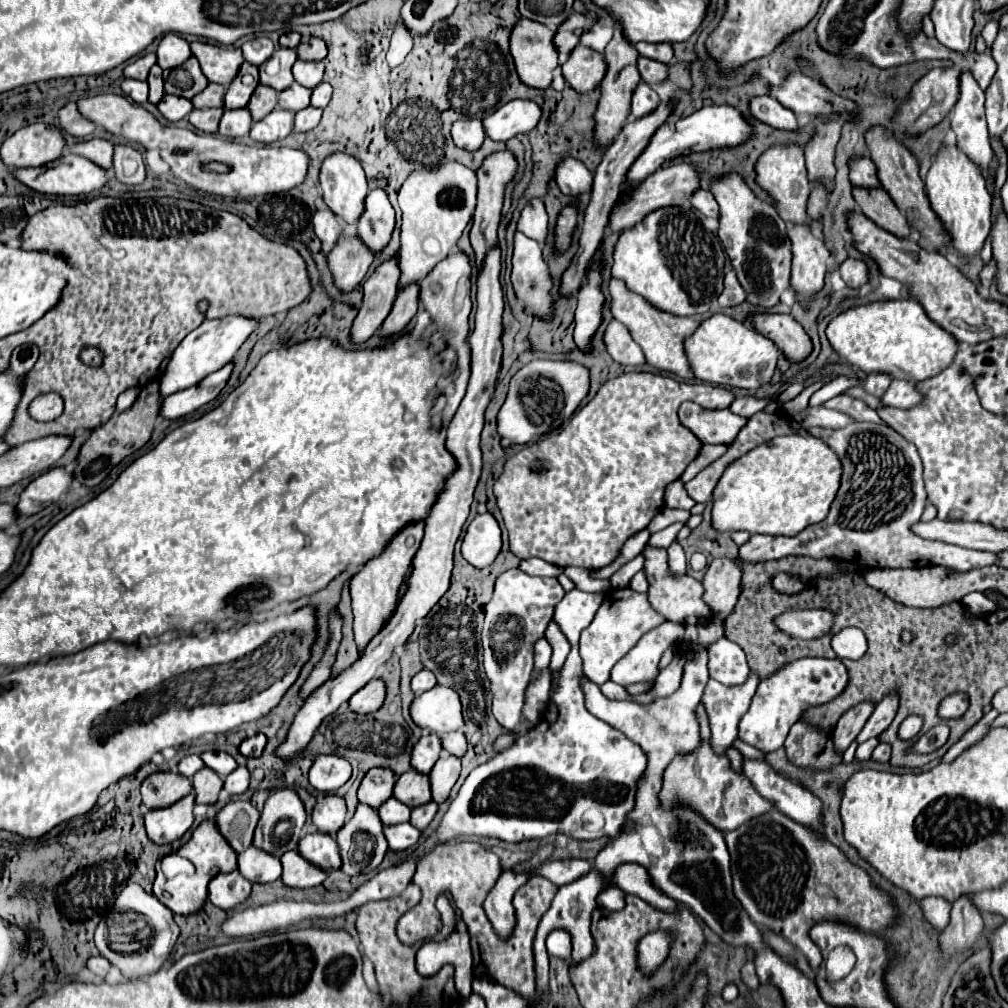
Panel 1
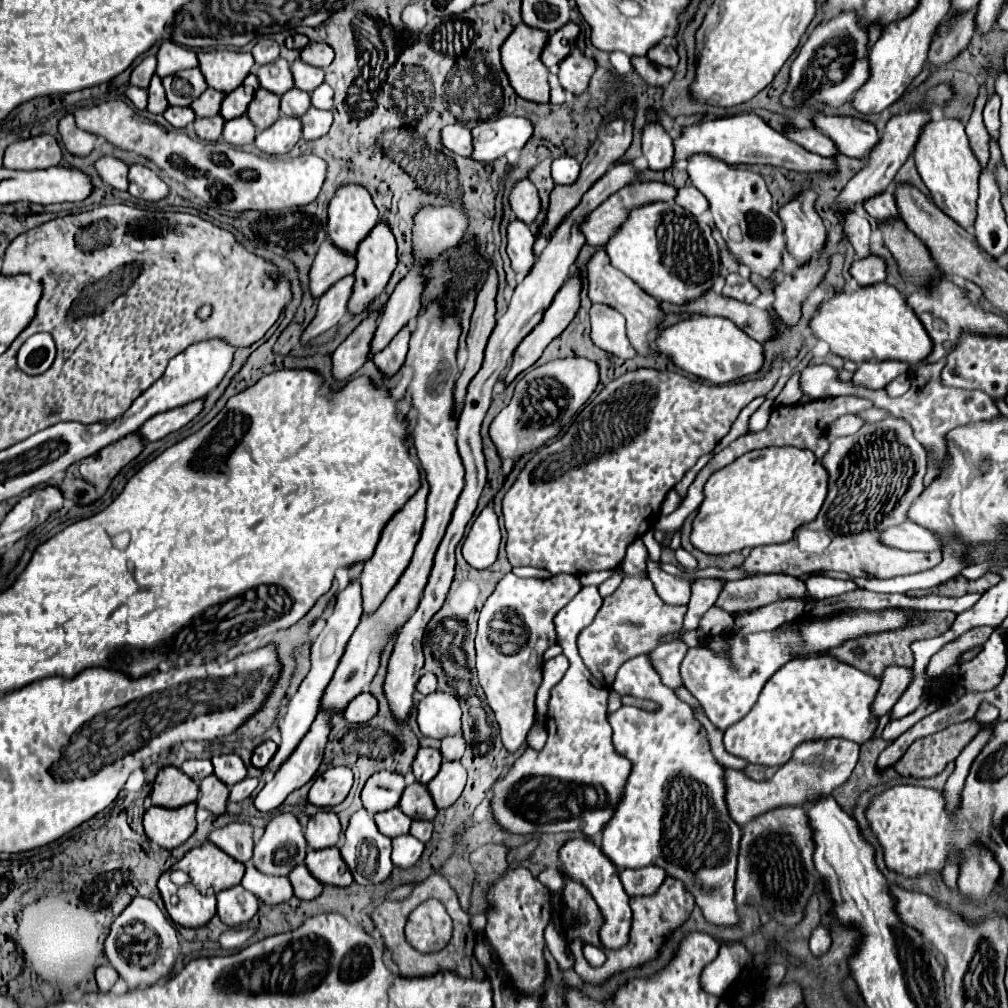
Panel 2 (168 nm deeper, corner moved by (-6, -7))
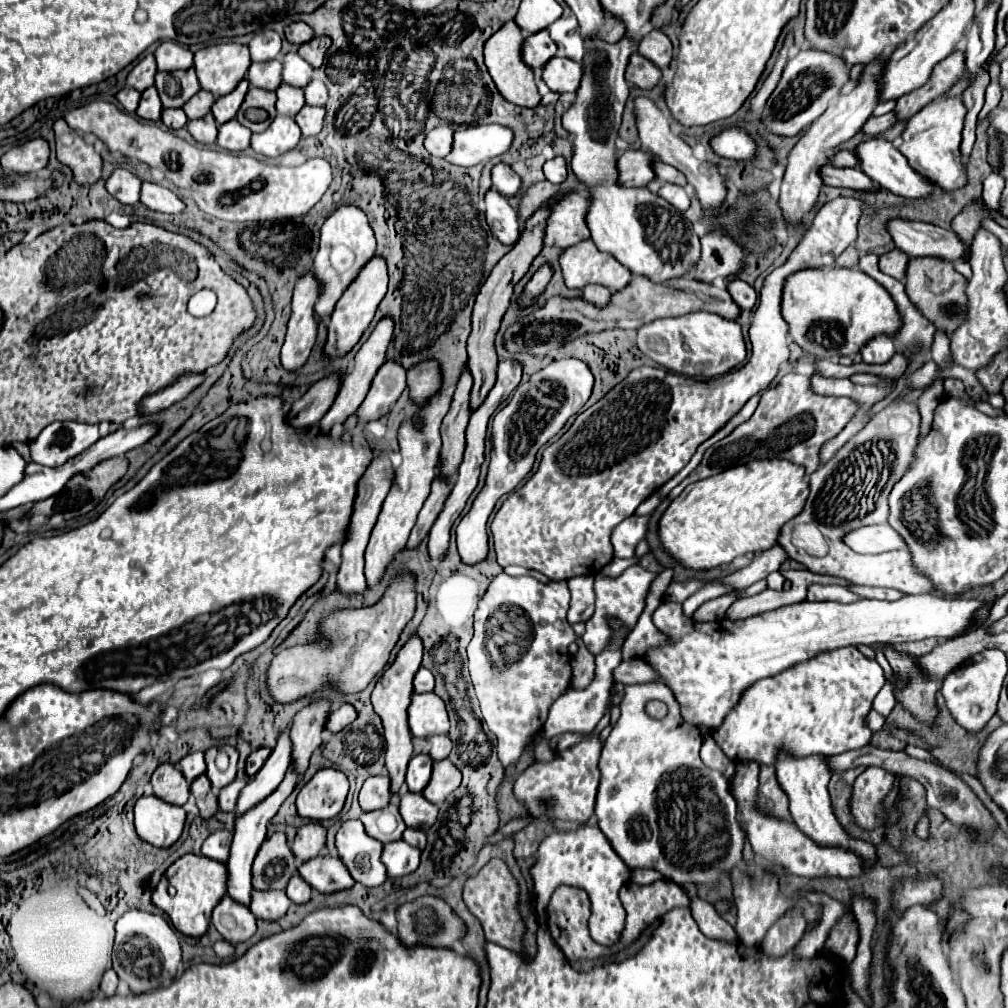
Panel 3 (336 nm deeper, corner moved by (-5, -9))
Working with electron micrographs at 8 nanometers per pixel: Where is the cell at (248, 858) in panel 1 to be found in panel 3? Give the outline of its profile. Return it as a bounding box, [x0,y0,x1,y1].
[251,890,291,920]

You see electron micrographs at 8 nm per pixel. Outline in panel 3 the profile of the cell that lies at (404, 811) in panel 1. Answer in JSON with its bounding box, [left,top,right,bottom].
[359,802,407,844]

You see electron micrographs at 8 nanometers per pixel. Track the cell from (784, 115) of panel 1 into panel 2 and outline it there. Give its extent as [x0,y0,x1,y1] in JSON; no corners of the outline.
[786,128,840,158]

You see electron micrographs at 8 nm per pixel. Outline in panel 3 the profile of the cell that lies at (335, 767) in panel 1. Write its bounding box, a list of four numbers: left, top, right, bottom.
[297,770,349,820]

